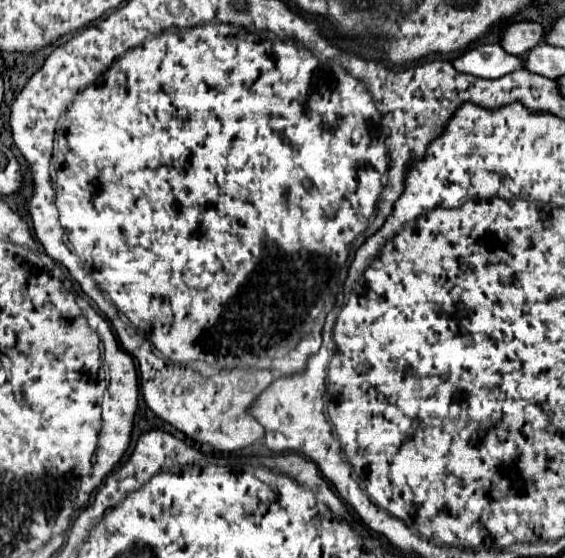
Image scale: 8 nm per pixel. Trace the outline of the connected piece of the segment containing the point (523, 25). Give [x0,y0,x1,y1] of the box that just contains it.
[501,21,543,55]

